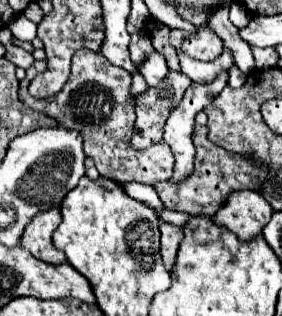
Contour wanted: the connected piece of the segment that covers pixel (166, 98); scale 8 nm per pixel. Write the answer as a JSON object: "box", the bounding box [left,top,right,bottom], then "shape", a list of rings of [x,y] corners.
{"box":[131,70,191,148],"shape":[[[169,70],[169,74],[157,86],[147,88],[137,96],[137,122],[131,138],[135,148],[149,148],[151,144],[161,142],[165,120],[177,102],[181,102],[189,84],[191,78],[187,78],[183,72]]]}

